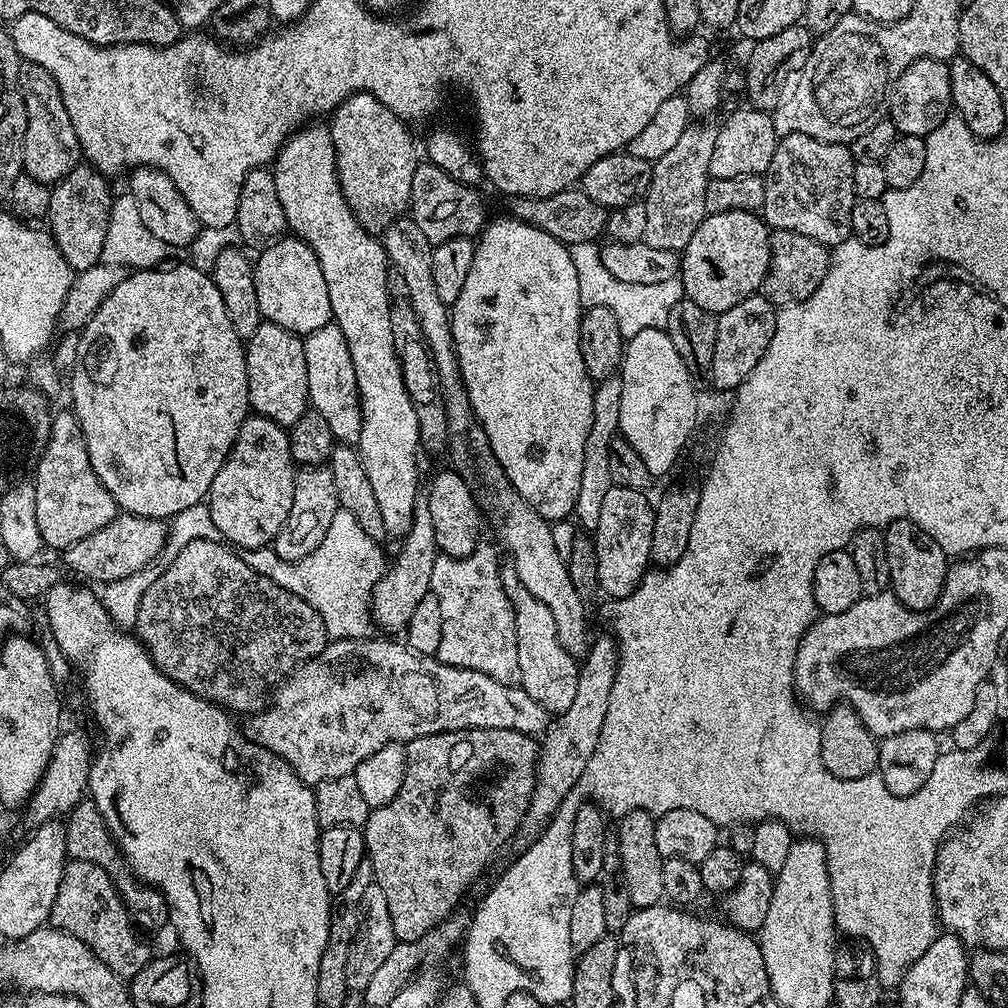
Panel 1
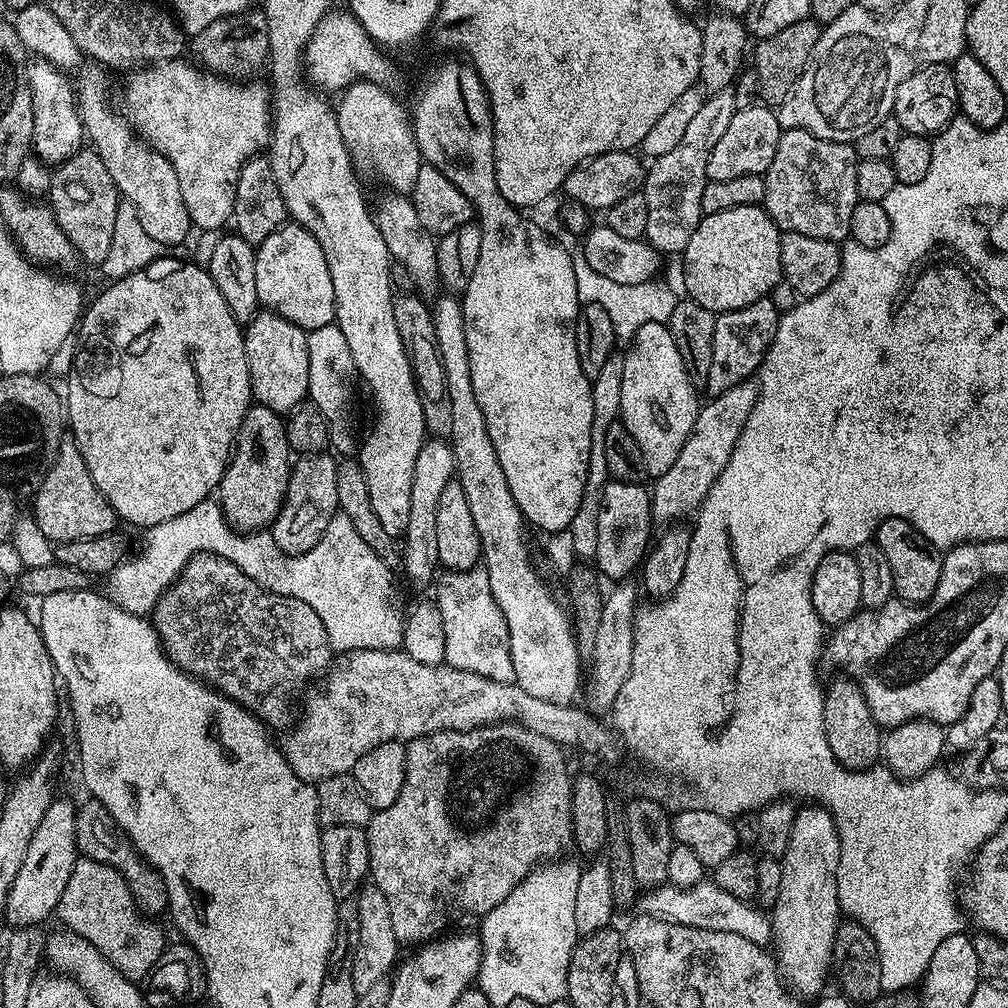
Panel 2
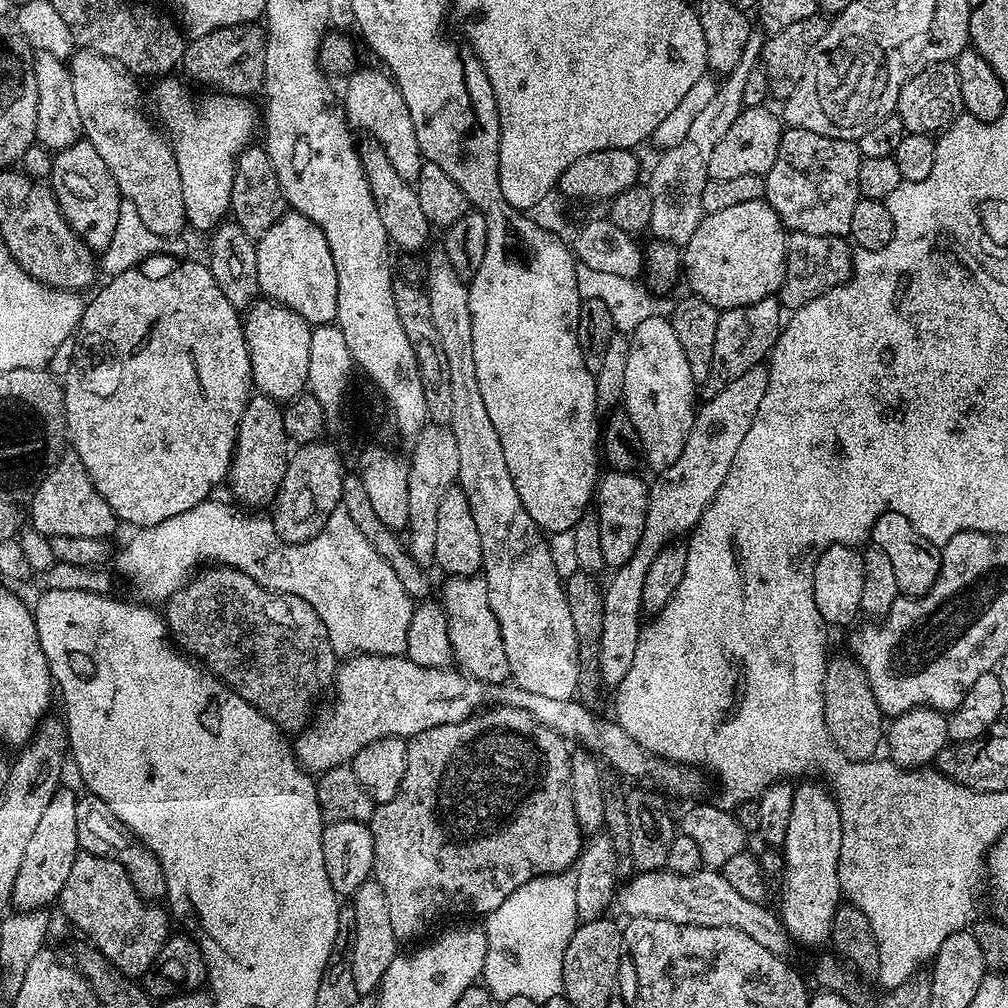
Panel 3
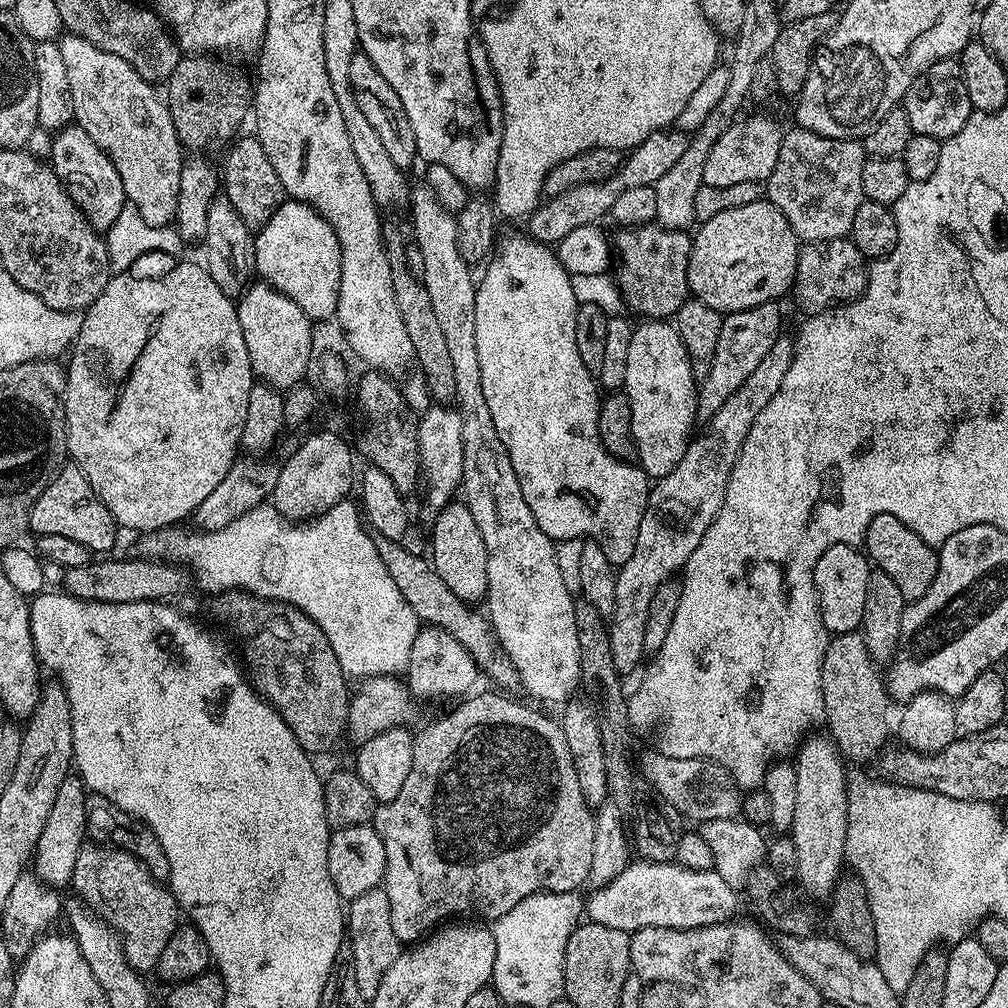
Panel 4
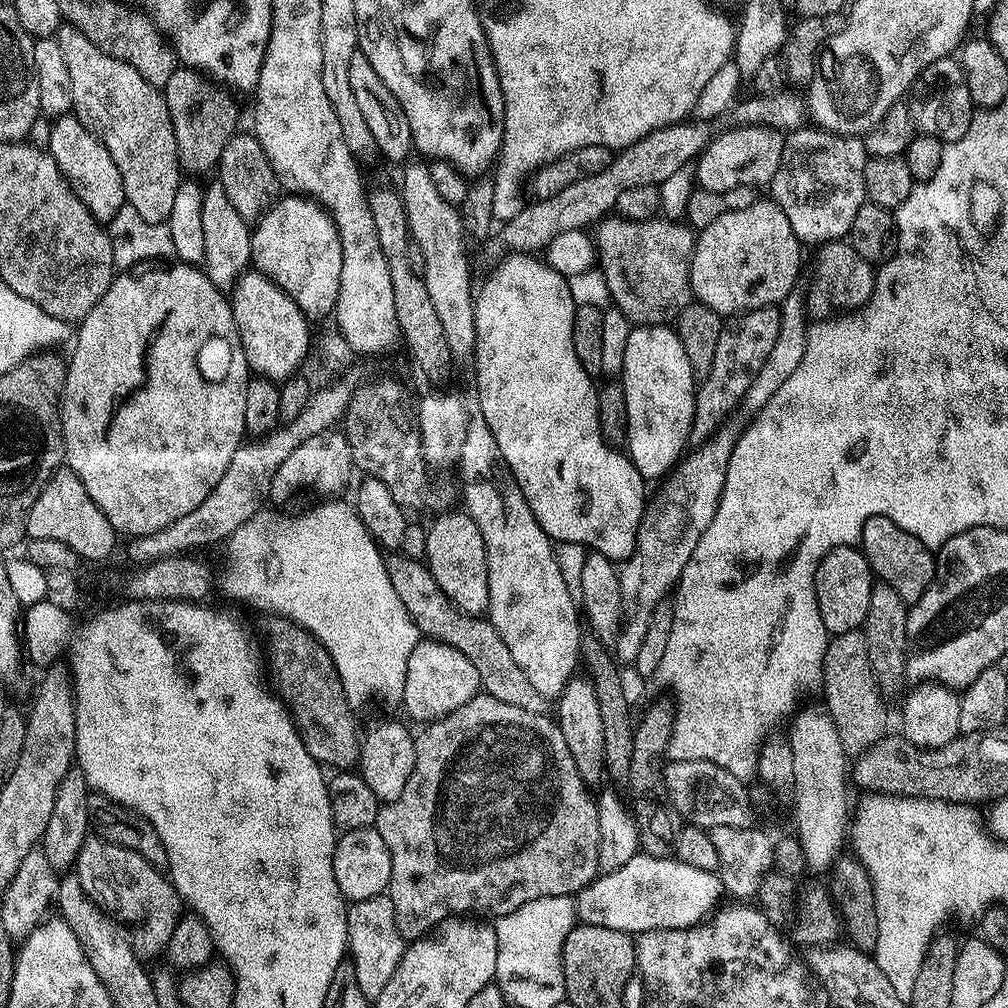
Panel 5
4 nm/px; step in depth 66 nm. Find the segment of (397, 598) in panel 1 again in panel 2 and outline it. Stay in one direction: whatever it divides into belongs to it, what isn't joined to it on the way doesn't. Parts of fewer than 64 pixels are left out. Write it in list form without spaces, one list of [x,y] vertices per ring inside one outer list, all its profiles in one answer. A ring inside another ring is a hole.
[[[444,438],[425,439],[418,450],[418,462],[414,462],[414,482],[410,486],[410,522],[406,522],[402,537],[404,572],[416,588],[424,588],[428,583],[429,587],[437,575],[436,568],[441,567],[438,558],[438,529],[434,518],[438,515],[438,494],[442,494],[442,486],[449,484],[455,476],[456,454],[451,443]]]

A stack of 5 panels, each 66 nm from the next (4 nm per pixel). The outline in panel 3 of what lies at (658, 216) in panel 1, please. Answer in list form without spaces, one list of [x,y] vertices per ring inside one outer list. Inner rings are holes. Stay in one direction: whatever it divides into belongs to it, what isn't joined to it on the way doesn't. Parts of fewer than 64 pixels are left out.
[[[753,34],[746,42],[746,50],[742,50],[742,58],[734,70],[723,77],[716,85],[714,98],[694,117],[690,131],[686,138],[678,142],[678,146],[669,148],[659,153],[660,161],[652,168],[652,177],[646,180],[646,186],[654,198],[654,206],[650,213],[650,232],[657,240],[665,240],[677,246],[683,246],[690,242],[690,234],[698,230],[698,222],[706,215],[702,206],[702,190],[708,179],[708,163],[710,153],[714,146],[724,135],[730,126],[734,126],[734,118],[744,111],[744,91],[748,88],[748,79],[752,71],[757,71],[764,55],[765,37]]]

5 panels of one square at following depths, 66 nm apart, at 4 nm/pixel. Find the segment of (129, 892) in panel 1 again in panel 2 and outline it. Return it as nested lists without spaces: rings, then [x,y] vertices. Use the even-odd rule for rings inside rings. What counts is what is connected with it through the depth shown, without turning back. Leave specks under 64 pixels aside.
[[[88,798],[83,805],[79,805],[76,813],[76,850],[83,859],[108,864],[128,884],[130,894],[136,900],[136,907],[145,917],[159,917],[159,912],[167,913],[168,891],[166,882],[160,873],[147,863],[143,856],[137,852],[127,832],[123,832],[114,822],[114,818],[104,809],[102,802],[95,798]]]

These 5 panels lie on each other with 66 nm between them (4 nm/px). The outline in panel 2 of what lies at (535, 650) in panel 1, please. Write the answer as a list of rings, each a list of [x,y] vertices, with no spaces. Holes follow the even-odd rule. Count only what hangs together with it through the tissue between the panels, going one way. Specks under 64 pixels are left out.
[[[452,294],[441,295],[436,302],[432,321],[436,349],[446,370],[450,410],[454,413],[450,443],[456,454],[456,476],[462,490],[466,490],[466,503],[470,505],[470,515],[478,529],[482,566],[490,578],[490,590],[506,618],[510,634],[510,662],[514,662],[514,683],[526,690],[526,694],[542,698],[545,702],[572,704],[582,688],[582,661],[569,615],[562,606],[560,609],[528,558],[524,515],[520,513],[510,486],[506,486],[506,474],[502,474],[498,454],[494,454],[494,442],[490,442],[490,434],[486,434],[486,418],[482,418],[478,398],[474,398],[463,303]]]

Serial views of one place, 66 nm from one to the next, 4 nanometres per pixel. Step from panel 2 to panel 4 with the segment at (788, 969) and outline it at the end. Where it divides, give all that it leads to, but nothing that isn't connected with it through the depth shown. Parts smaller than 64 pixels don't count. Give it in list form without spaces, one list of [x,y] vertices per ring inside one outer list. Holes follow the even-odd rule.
[[[809,735],[794,752],[798,795],[794,801],[794,822],[790,835],[794,842],[794,850],[798,850],[798,884],[812,896],[828,898],[831,897],[832,889],[842,875],[840,864],[842,868],[845,863],[848,784],[846,779],[844,780],[845,761],[836,745],[827,735],[811,736]]]

